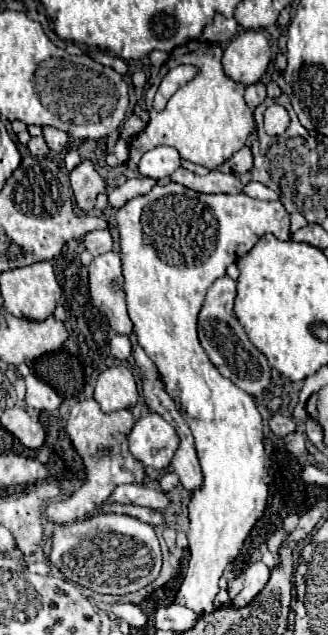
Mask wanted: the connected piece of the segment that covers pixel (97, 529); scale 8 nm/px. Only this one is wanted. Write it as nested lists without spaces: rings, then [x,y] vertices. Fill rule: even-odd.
[[[95,514],[93,518],[55,526],[49,562],[71,582],[99,594],[123,596],[151,584],[161,570],[161,548],[151,524],[127,514]]]

